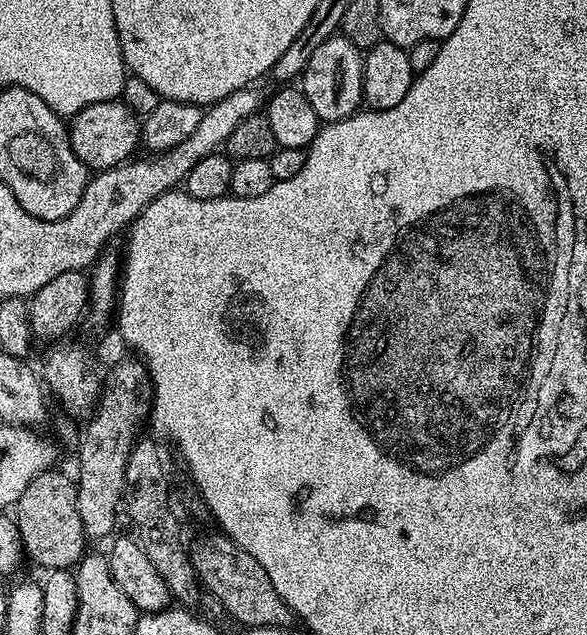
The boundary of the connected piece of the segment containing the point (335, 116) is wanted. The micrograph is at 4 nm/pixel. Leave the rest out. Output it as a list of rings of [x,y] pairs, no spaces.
[[[334,33],[319,45],[319,49],[315,49],[315,53],[311,53],[311,61],[307,61],[307,69],[299,80],[299,89],[307,101],[311,101],[311,109],[315,109],[322,124],[343,121],[357,114],[363,103],[364,64],[363,52],[340,33]]]

